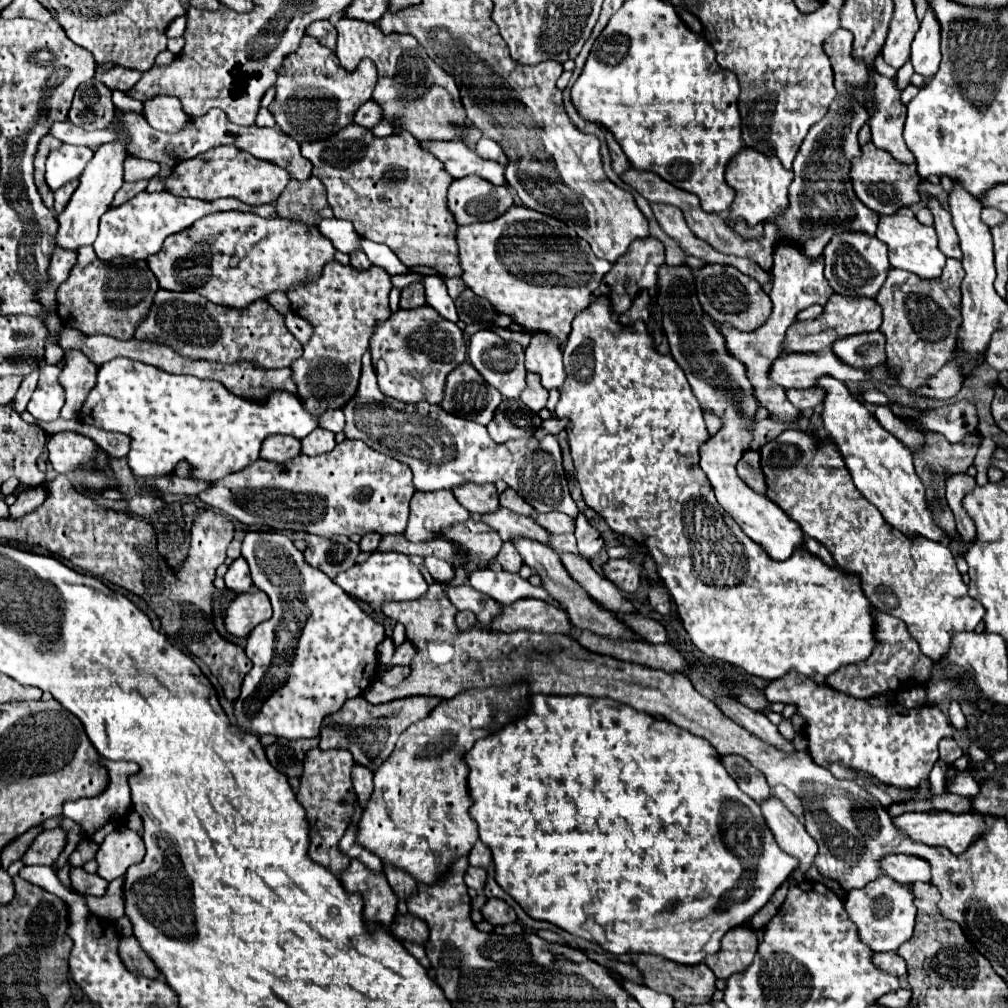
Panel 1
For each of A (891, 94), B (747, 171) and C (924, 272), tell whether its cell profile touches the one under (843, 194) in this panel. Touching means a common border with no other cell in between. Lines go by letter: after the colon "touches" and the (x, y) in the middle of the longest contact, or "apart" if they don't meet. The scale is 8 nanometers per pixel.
A: touches (867, 109)
B: touches (788, 200)
C: touches (876, 225)

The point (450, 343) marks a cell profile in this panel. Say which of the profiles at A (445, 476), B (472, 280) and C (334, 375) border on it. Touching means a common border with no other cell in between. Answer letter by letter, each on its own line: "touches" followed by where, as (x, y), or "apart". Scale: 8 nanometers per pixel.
A: touches (412, 402)
B: apart
C: touches (374, 329)

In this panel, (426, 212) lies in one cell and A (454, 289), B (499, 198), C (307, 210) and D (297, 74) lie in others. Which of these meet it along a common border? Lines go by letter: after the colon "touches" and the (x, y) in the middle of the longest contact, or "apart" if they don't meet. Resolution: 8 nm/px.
A: touches (451, 277)
B: touches (446, 205)
C: touches (325, 193)
D: touches (327, 137)

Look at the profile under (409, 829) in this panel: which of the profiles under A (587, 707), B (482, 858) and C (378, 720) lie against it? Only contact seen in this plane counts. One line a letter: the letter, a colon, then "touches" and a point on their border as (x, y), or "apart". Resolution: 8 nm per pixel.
A: touches (469, 766)
B: touches (470, 847)
C: touches (403, 732)

